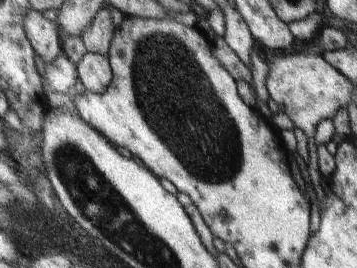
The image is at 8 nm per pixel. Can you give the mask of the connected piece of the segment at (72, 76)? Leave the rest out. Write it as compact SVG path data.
M59 55L55 61L42 62L40 60L43 79L53 92L70 95L75 88L75 83L80 80L78 67L71 63L67 55Z

